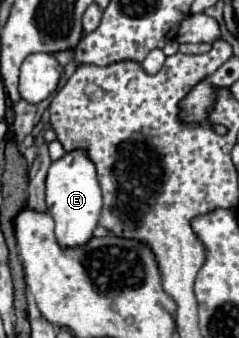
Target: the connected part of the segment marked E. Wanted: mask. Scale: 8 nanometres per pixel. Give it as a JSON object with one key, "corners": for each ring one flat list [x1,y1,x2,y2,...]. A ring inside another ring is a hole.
{"corners":[[85,150,67,152,63,158,51,162,47,174,47,212,55,220,55,236,61,246,81,246,97,228,101,212,101,186,97,182,97,172,93,160,89,160]]}

